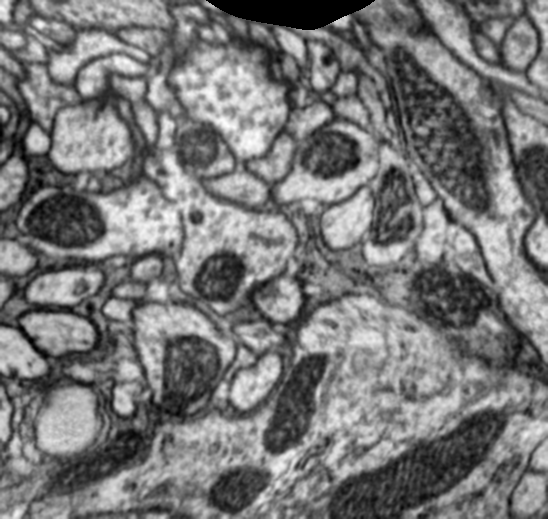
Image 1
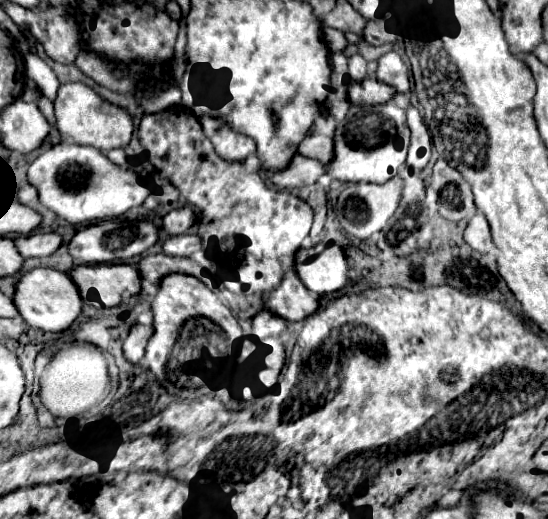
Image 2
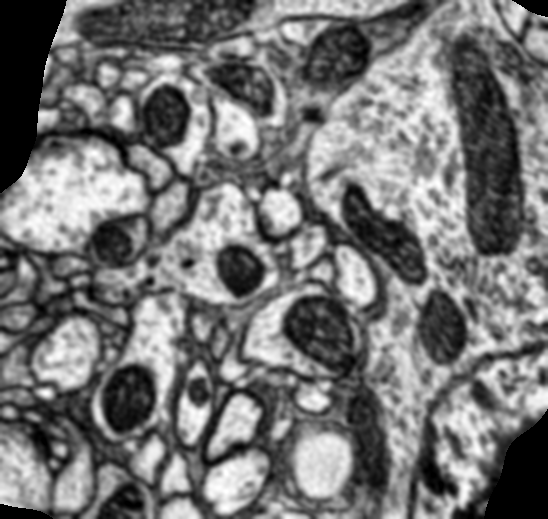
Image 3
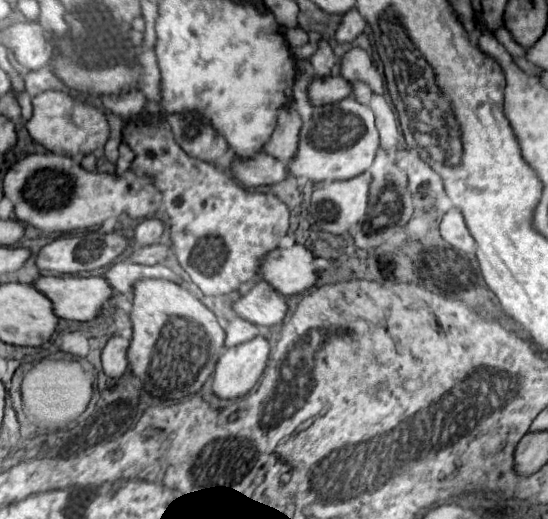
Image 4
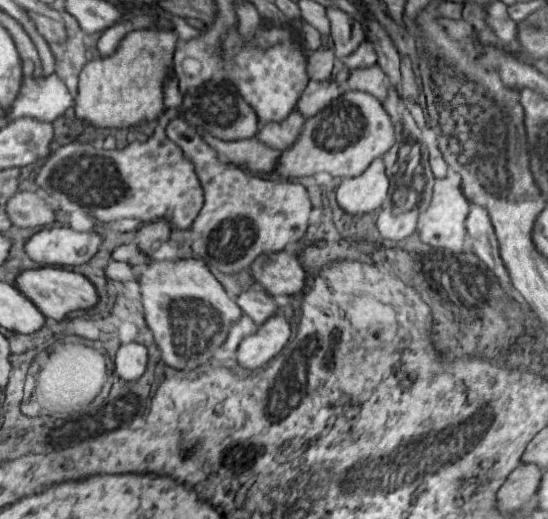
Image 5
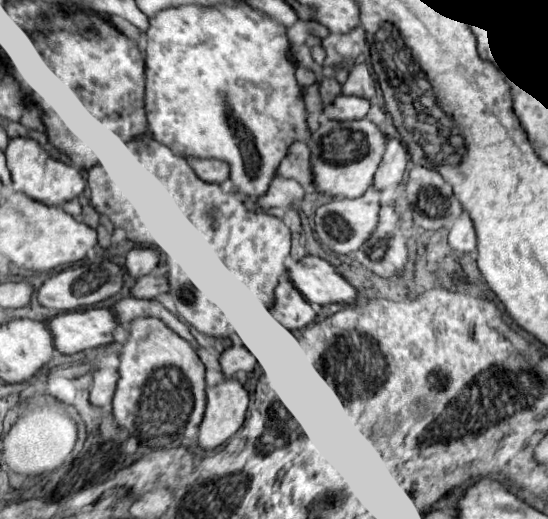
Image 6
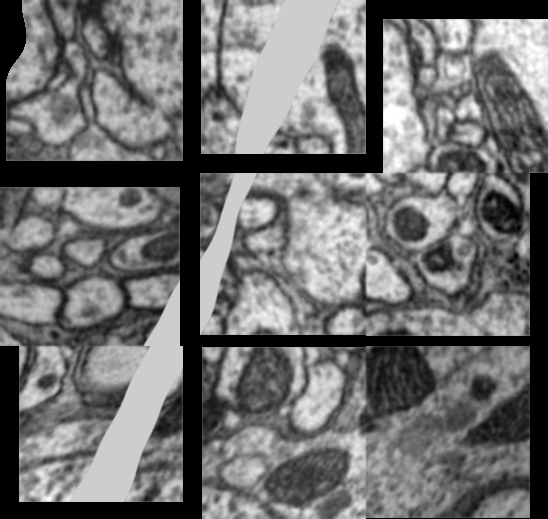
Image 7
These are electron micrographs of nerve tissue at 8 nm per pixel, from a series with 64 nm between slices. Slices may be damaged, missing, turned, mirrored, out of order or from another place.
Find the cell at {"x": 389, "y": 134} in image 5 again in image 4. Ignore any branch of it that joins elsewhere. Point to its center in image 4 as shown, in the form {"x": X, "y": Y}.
{"x": 338, "y": 144}

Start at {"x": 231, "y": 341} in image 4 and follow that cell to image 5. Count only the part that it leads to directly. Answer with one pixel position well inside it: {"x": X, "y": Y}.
{"x": 245, "y": 327}

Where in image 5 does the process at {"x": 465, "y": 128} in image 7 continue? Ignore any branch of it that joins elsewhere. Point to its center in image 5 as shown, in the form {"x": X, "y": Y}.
{"x": 319, "y": 93}

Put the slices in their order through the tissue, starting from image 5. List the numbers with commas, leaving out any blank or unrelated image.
5, 1, 3, 4, 2, 6, 7

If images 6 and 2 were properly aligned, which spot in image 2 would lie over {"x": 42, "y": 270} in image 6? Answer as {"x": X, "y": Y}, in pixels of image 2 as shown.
{"x": 82, "y": 221}

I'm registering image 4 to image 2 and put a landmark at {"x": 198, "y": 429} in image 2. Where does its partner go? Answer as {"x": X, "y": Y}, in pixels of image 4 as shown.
{"x": 183, "y": 435}

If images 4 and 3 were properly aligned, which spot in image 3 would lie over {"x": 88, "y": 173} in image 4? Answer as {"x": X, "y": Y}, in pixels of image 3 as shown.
{"x": 125, "y": 358}

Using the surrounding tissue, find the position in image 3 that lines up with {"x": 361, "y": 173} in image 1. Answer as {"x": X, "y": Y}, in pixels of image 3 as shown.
{"x": 190, "y": 99}

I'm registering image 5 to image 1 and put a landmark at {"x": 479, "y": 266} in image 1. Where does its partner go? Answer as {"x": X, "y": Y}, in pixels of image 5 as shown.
{"x": 492, "y": 249}

